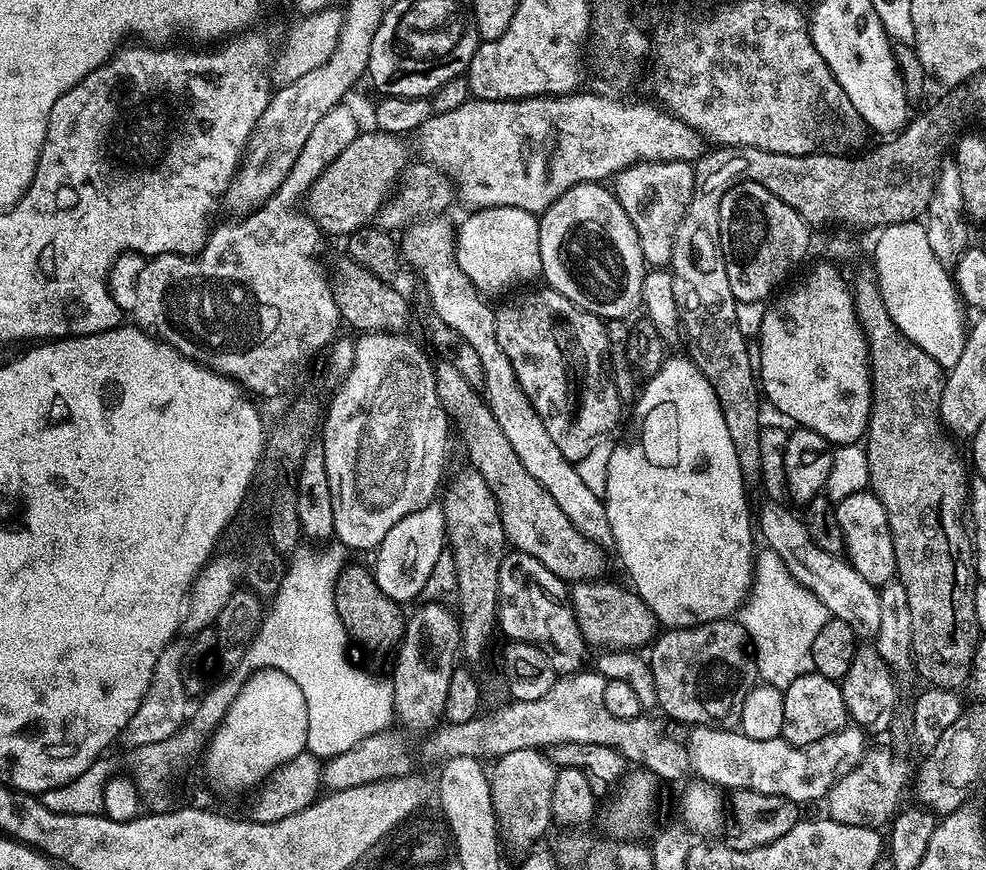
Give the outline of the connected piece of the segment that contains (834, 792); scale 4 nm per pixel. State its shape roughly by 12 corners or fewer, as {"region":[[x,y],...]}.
{"region":[[886,748],[867,749],[826,795],[829,819],[881,827],[902,776]]}

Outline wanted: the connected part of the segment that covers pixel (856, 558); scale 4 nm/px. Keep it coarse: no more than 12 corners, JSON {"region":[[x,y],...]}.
{"region":[[865,490],[835,505],[846,559],[866,582],[893,583],[888,512]]}

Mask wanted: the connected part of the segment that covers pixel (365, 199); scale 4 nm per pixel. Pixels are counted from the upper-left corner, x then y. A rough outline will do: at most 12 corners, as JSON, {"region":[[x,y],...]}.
{"region":[[360,135],[306,193],[321,233],[374,217],[409,163],[399,136]]}

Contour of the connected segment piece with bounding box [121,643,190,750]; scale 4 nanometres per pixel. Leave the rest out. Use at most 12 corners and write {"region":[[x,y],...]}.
{"region":[[185,645],[158,656],[150,686],[121,736],[139,750],[172,737],[190,698]]}

